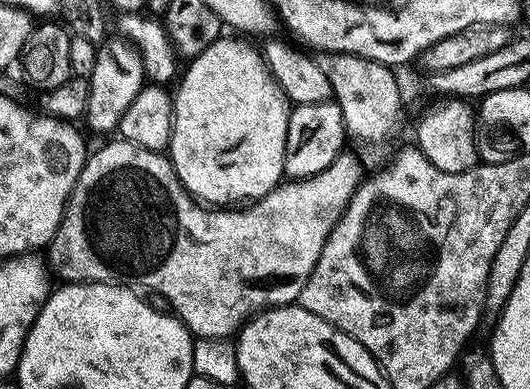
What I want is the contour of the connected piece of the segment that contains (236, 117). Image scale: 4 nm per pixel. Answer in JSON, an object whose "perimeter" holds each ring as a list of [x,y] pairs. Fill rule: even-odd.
{"perimeter":[[[222,39],[219,43],[207,42],[203,51],[206,55],[193,56],[178,92],[175,90],[172,95],[175,134],[170,139],[168,158],[187,191],[203,204],[238,205],[241,199],[257,201],[283,182],[291,104],[259,48],[257,51],[250,43]]]}

